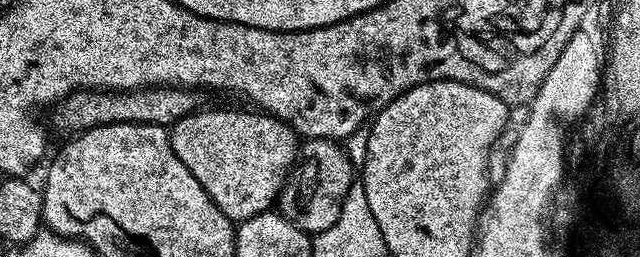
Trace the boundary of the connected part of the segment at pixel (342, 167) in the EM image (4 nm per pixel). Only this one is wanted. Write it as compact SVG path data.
M307 139L300 148L300 163L293 169L292 176L306 188L314 188L310 200L286 200L280 204L283 216L307 234L328 230L341 214L341 206L349 188L356 182L356 165L350 160L345 147L337 140Z

